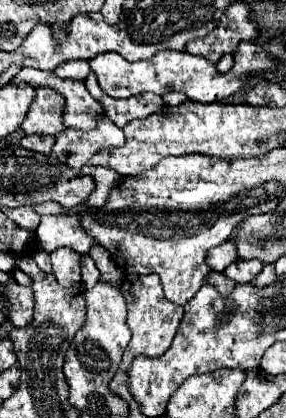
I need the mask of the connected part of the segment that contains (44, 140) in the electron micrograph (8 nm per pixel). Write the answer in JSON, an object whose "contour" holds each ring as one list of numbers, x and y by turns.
{"contour":[[26,135,20,139,20,147,30,149,30,151,38,151,38,153,52,153,52,145,54,145,54,135]]}

